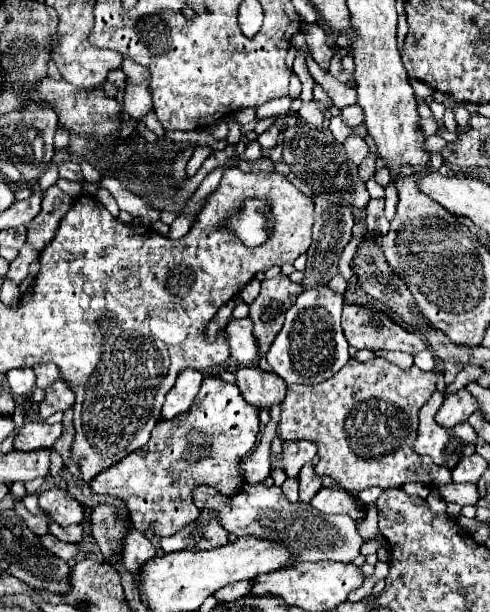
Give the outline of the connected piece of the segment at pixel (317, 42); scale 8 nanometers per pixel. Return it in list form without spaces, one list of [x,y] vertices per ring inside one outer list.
[[[305,23],[305,26],[302,28],[312,58],[316,60],[316,64],[318,64],[322,70],[328,70],[328,66],[330,66],[330,58],[332,58],[334,52],[332,52],[332,48],[328,48],[324,30],[322,30],[318,24]]]

